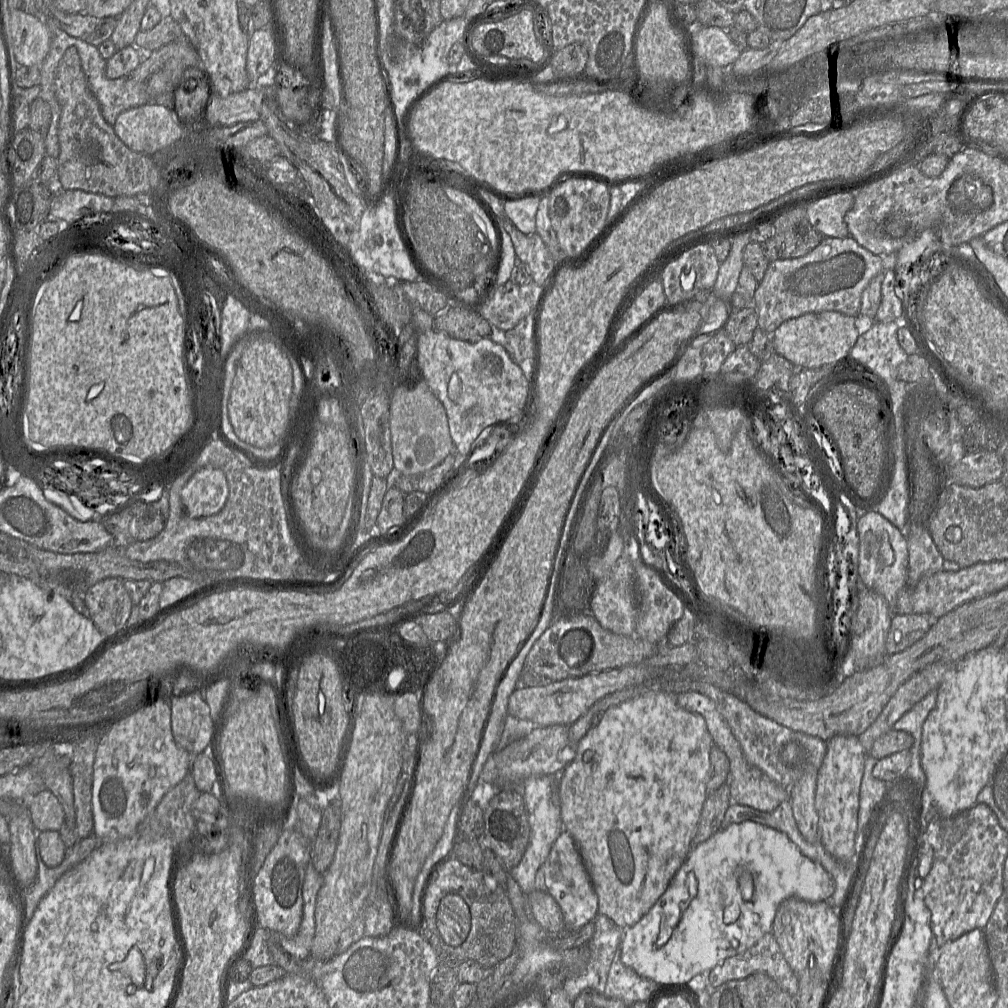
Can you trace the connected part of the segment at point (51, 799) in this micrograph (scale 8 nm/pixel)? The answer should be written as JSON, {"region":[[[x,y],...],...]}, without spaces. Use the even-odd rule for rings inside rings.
{"region":[[[47,788],[28,801],[31,822],[37,831],[59,831],[65,812],[59,799]]]}

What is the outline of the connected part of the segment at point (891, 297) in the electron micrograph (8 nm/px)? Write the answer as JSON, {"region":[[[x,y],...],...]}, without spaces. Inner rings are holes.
{"region":[[[885,269],[881,282],[881,302],[875,321],[891,322],[900,321],[904,323],[904,304],[895,291],[895,272],[894,269]]]}

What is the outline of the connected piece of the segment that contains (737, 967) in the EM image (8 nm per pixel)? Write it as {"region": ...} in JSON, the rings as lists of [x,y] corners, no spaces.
{"region":[[[772,933],[765,934],[755,945],[745,952],[727,958],[706,975],[711,989],[716,989],[728,981],[743,979],[757,973],[768,975],[788,994],[794,997],[797,996],[799,991],[798,976],[786,961]]]}

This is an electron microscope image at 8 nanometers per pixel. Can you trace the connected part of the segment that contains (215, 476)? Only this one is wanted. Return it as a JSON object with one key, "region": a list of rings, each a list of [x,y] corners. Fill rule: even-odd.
{"region":[[[215,467],[197,470],[181,490],[181,501],[190,518],[218,513],[225,505],[229,487],[224,472]]]}

